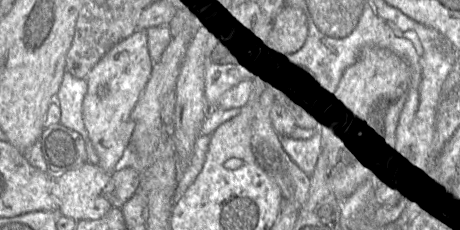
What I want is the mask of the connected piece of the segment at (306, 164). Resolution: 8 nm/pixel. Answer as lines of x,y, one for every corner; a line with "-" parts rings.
322,123
316,129
316,133
308,139
280,136
280,142
284,150
299,168
309,176
313,173
322,150

